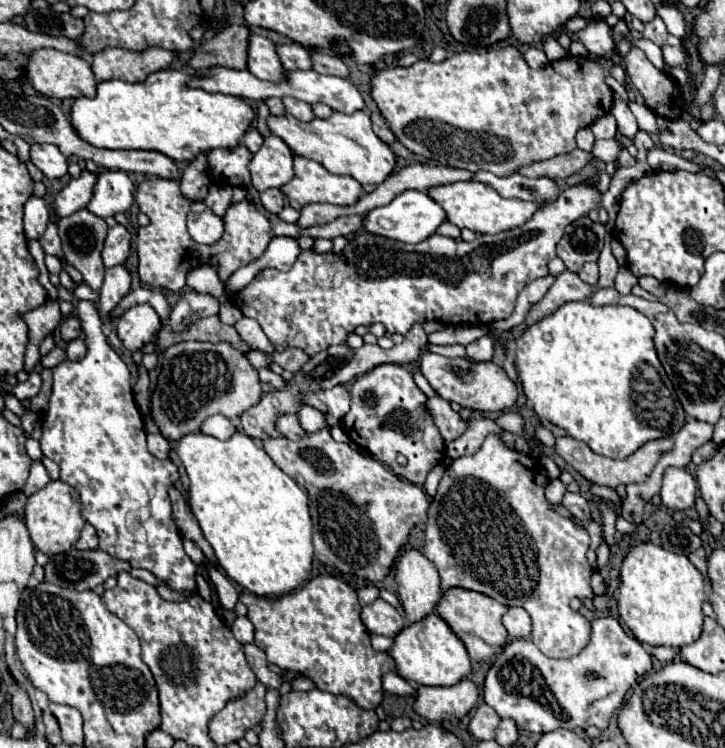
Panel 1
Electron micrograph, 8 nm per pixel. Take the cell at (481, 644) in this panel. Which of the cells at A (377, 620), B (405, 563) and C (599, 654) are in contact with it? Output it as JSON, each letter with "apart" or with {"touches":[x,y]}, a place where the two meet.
{"A":"apart","B":{"touches":[438,601]},"C":{"touches":[500,650]}}

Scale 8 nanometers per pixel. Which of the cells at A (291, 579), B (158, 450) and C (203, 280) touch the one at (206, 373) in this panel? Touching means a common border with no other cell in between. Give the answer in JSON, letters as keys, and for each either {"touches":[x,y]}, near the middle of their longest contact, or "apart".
{"A":{"touches":[187,433]},"B":{"touches":[166,438]},"C":"apart"}

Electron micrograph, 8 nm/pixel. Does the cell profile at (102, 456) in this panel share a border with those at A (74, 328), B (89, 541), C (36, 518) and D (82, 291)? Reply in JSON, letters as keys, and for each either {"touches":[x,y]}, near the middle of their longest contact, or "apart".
{"A":{"touches":[80,321]},"B":{"touches":[96,532]},"C":{"touches":[77,496]},"D":{"touches":[88,300]}}

